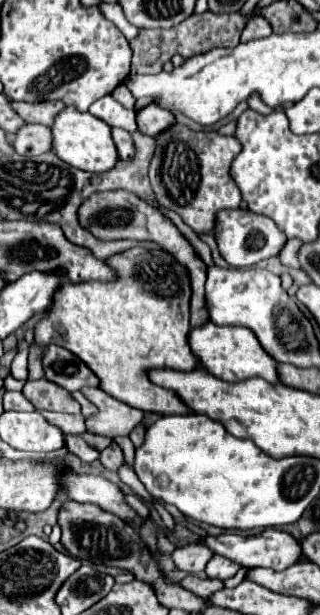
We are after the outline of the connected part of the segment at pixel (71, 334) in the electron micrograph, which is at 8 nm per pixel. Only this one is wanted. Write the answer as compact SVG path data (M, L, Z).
M134 247L110 257L108 263L120 275L116 283L64 283L56 291L50 315L34 331L28 353L28 380L44 377L40 359L44 349L54 343L78 355L98 375L100 387L130 407L158 415L188 415L190 409L184 407L174 391L158 387L148 379L150 369L192 371L200 367L188 343L188 271L162 249L146 251Z

